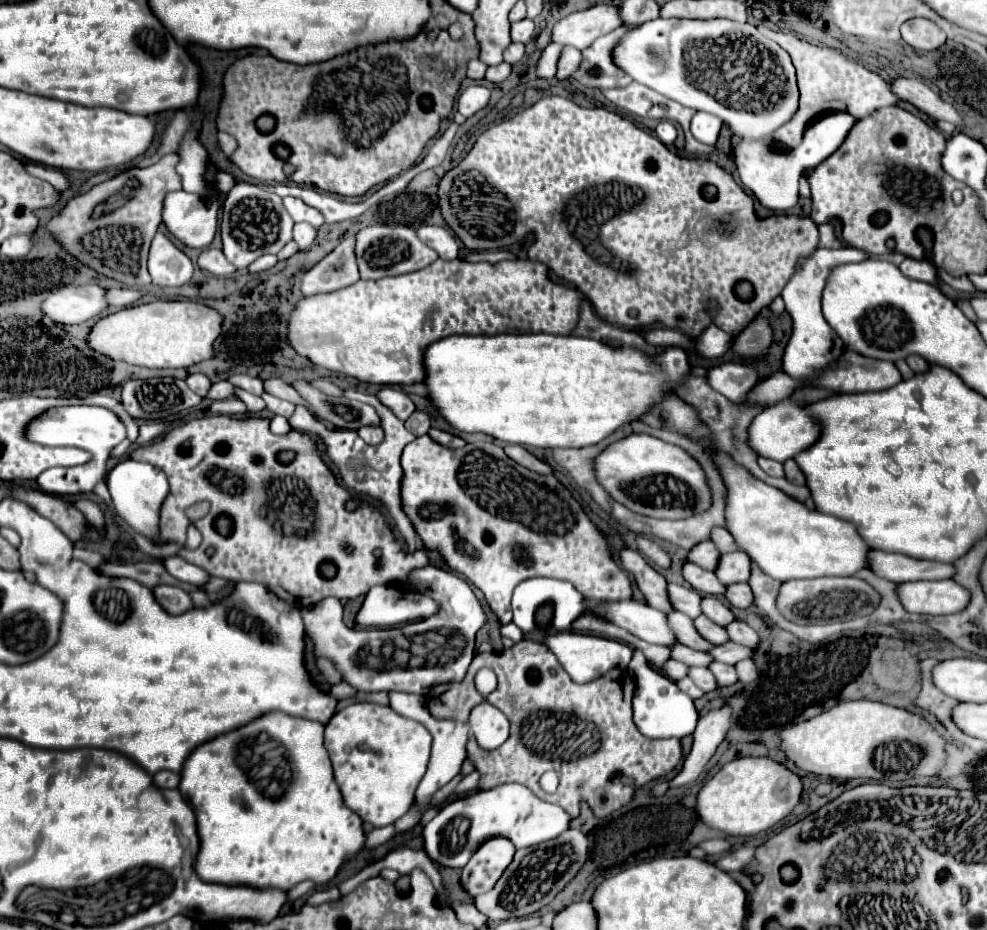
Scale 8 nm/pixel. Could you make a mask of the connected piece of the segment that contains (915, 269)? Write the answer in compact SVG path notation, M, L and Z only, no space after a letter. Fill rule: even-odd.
M905 259L899 269L911 277L911 279L917 279L917 281L927 281L931 285L937 285L937 275L935 275L935 267L927 261L915 261L915 259Z

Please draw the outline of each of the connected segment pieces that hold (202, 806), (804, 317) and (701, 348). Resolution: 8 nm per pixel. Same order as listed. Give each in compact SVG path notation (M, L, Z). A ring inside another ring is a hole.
M271 711L191 751L183 763L179 791L197 817L199 853L195 873L203 881L279 887L285 891L305 879L327 885L339 867L363 847L363 821L343 803L327 749L323 747L323 729L317 721Z
M841 247L841 249L815 249L809 257L799 259L797 269L789 283L783 289L785 309L793 319L793 331L783 351L783 371L795 379L815 378L821 371L839 358L843 353L843 343L839 341L837 333L829 327L829 323L821 315L821 291L829 277L829 271L841 263L863 261L869 253L863 249Z
M715 325L707 327L699 339L695 339L695 351L703 359L717 359L721 357L731 345L731 337L725 331L719 331Z

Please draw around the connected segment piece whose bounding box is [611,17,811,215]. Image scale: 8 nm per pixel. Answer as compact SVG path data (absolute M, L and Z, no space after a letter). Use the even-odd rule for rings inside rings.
M653 19L647 21L631 31L627 31L613 47L613 63L627 73L633 81L659 91L661 95L691 107L695 111L707 111L721 117L733 135L741 135L743 141L735 149L735 165L741 177L741 183L759 199L759 203L775 211L777 215L787 213L799 203L799 177L811 169L807 159L799 163L799 149L792 149L789 153L773 153L771 149L771 133L787 123L793 113L797 111L799 91L795 83L795 67L787 51L783 51L777 43L763 37L757 27L749 23L733 23L727 19Z

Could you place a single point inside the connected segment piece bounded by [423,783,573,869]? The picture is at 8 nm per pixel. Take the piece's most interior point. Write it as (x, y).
(511, 811)

